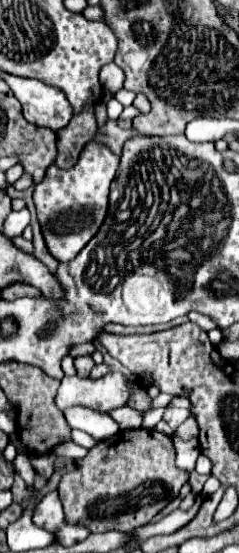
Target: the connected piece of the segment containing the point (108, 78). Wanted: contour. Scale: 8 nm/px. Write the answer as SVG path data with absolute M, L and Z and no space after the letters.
M108 63L100 69L100 83L110 95L118 93L124 87L124 71L116 63Z

